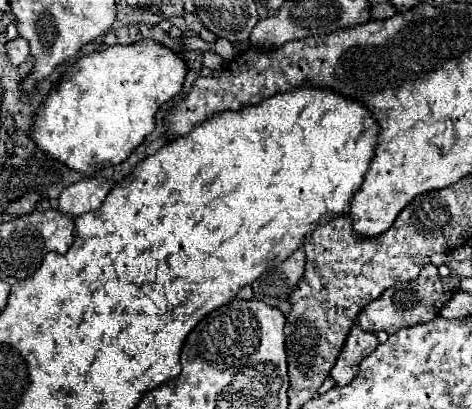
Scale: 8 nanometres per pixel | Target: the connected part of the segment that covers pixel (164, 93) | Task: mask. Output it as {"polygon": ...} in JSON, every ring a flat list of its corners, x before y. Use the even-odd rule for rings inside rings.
{"polygon":[[151,38,83,56,45,98,31,138,45,154,83,174,107,164,121,164,153,132,159,108,181,92,187,72,181,54]]}

